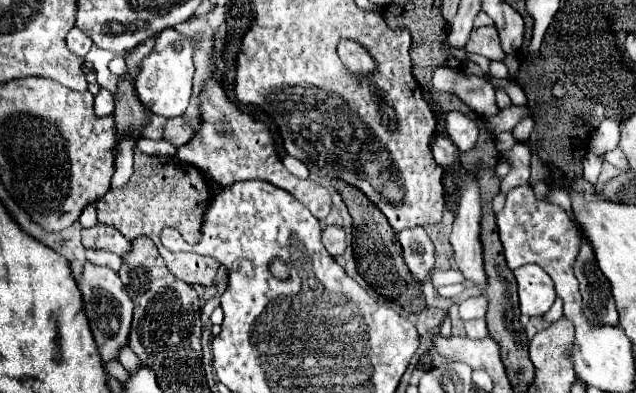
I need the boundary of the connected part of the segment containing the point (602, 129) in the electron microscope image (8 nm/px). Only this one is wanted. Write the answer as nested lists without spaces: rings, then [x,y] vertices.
[[[607,119],[599,125],[597,135],[591,139],[589,149],[595,157],[603,157],[607,151],[615,149],[617,143],[619,143],[619,121]]]

